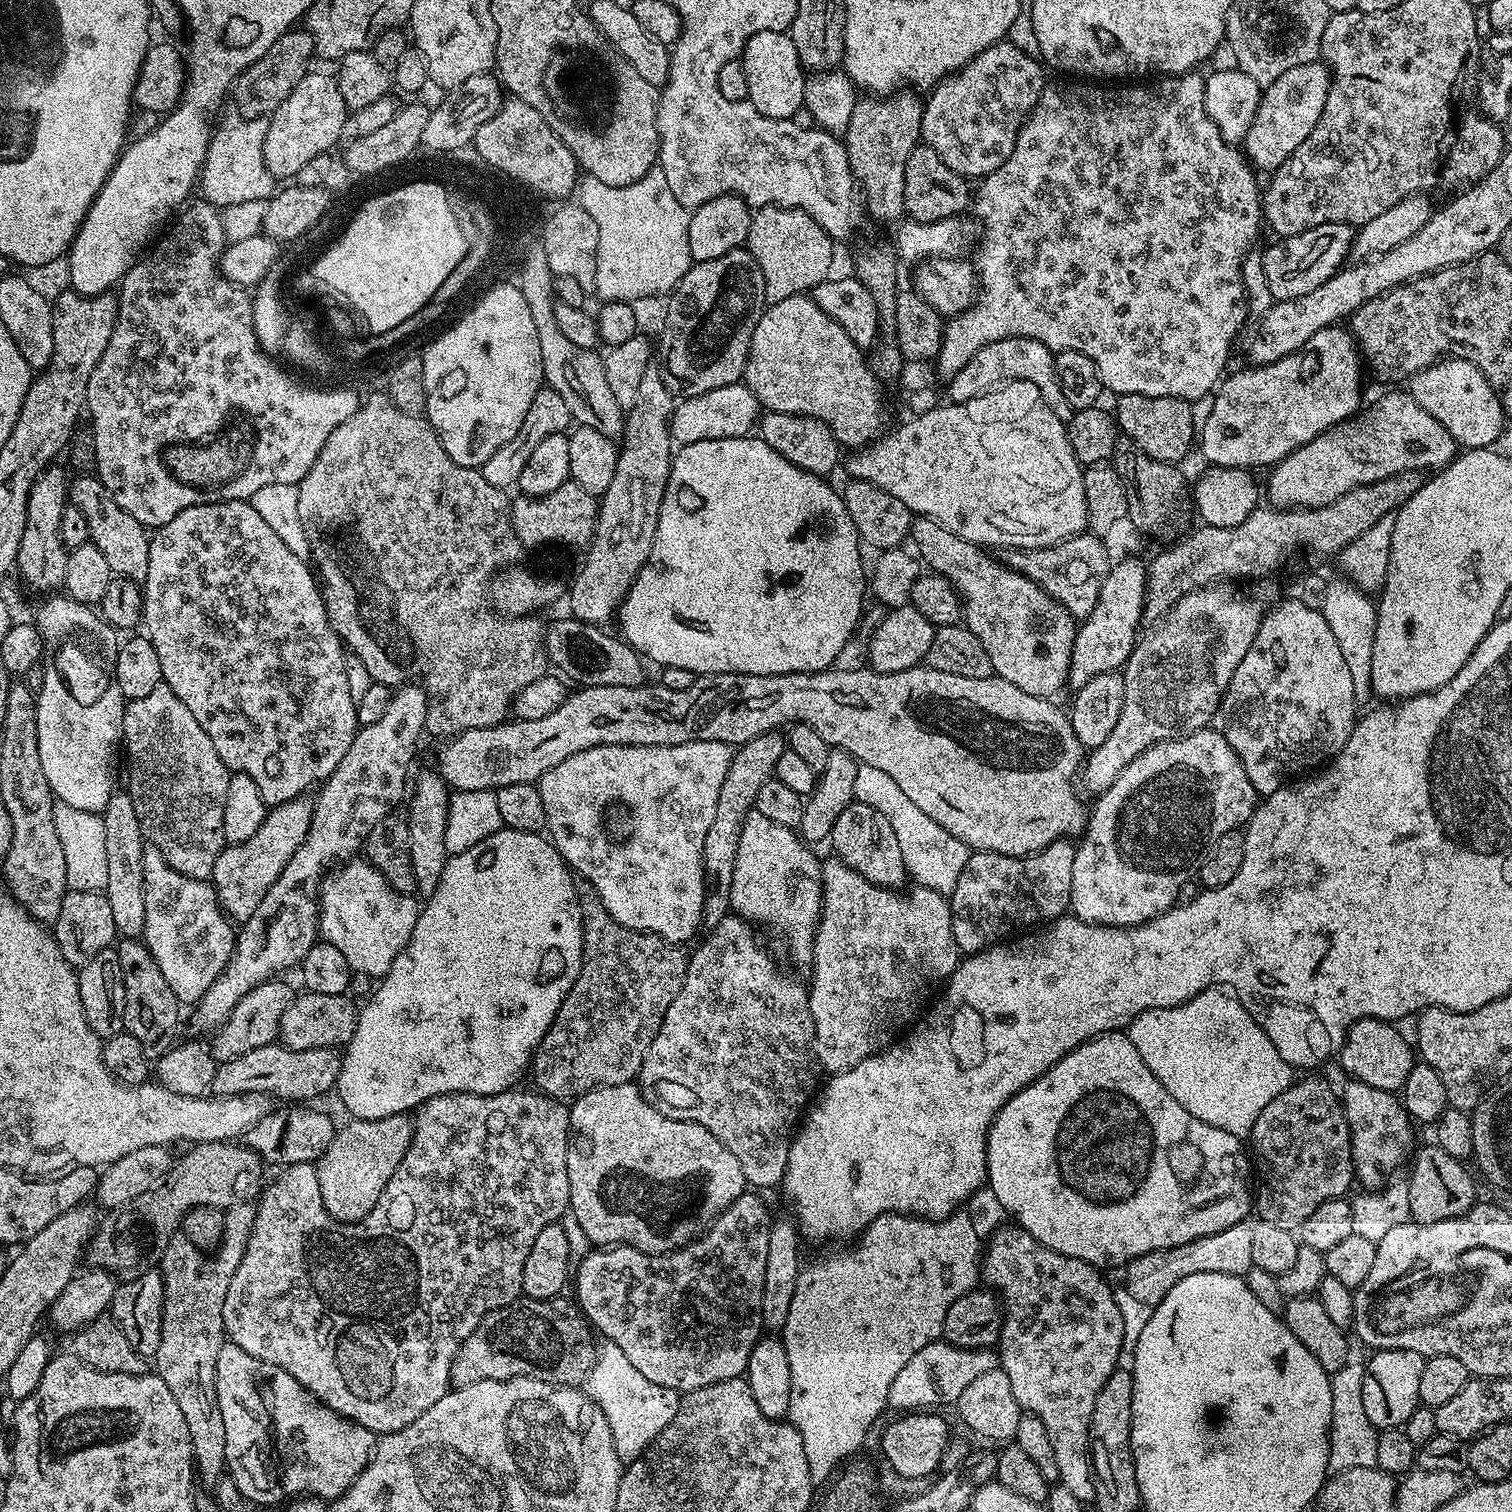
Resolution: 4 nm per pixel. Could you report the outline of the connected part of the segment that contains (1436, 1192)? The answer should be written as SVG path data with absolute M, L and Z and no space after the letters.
M1429 1146L1415 1153L1411 1161L1412 1173L1406 1176L1408 1193L1410 1194L1410 1214L1417 1224L1433 1224L1446 1222L1446 1218L1465 1216L1477 1203L1476 1184L1467 1172L1465 1161L1450 1158L1446 1150Z

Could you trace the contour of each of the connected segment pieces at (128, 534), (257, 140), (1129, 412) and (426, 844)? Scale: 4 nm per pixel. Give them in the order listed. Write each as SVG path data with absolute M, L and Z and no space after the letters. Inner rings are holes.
M80 474L76 477L77 480L73 479L70 484L70 500L74 507L82 510L82 514L86 514L89 541L96 544L98 550L102 550L102 554L106 554L106 562L110 565L113 577L124 576L127 580L142 582L146 578L146 570L150 562L149 529L134 518L130 518L130 514L126 514L126 510L122 510L122 506L114 502L112 493L106 490L106 486L95 475Z
M239 114L231 115L221 124L215 125L198 181L199 191L204 191L201 192L203 199L221 210L238 202L251 202L254 198L268 200L274 192L274 177L270 174L262 154L268 120L262 116L246 120Z
M1126 394L1115 397L1114 415L1119 431L1136 444L1150 458L1180 462L1194 444L1194 424L1192 428L1193 405L1176 396L1147 396L1146 394Z
M439 771L424 772L411 785L410 799L407 801L406 819L410 830L410 866L414 866L416 892L427 898L434 894L438 882L442 882L442 870L450 853L446 850L446 818L450 789ZM412 796L412 801L411 800Z

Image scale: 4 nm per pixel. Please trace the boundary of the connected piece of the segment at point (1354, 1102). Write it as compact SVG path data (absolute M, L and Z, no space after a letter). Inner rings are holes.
M1349 1079L1347 1081L1348 1085L1345 1086L1344 1092L1342 1088L1342 1103L1344 1105L1344 1114L1346 1116L1346 1122L1348 1123L1348 1129L1352 1135L1352 1166L1353 1169L1360 1170L1360 1168L1396 1168L1399 1164L1407 1165L1409 1163L1410 1157L1413 1155L1414 1147L1412 1148L1412 1143L1415 1142L1416 1136L1412 1133L1412 1128L1414 1129L1414 1121L1411 1116L1409 1116L1406 1109L1404 1109L1401 1097L1397 1095L1395 1091L1389 1090L1388 1088L1375 1088L1370 1086L1366 1082L1361 1080Z

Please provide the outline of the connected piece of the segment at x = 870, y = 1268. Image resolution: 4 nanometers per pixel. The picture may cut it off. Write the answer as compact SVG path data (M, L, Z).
M886 1212L883 1216L874 1218L874 1222L870 1222L870 1226L860 1233L852 1246L852 1249L848 1249L848 1246L841 1247L844 1248L841 1252L832 1252L829 1256L814 1261L813 1264L805 1263L801 1267L798 1286L790 1302L790 1314L782 1329L786 1358L790 1358L790 1382L792 1383L787 1419L798 1430L798 1434L802 1434L802 1446L806 1448L806 1462L810 1462L810 1474L816 1482L824 1479L827 1481L841 1467L842 1462L857 1455L855 1452L863 1446L872 1423L883 1414L884 1408L889 1407L890 1386L894 1378L898 1378L898 1370L902 1370L902 1366L906 1366L906 1362L910 1362L910 1358L914 1358L914 1354L918 1354L922 1346L941 1339L946 1310L950 1310L950 1306L954 1306L958 1298L973 1291L981 1279L982 1237L974 1234L974 1226L970 1226L970 1218L967 1214L953 1214L944 1220L925 1220L923 1216Z

